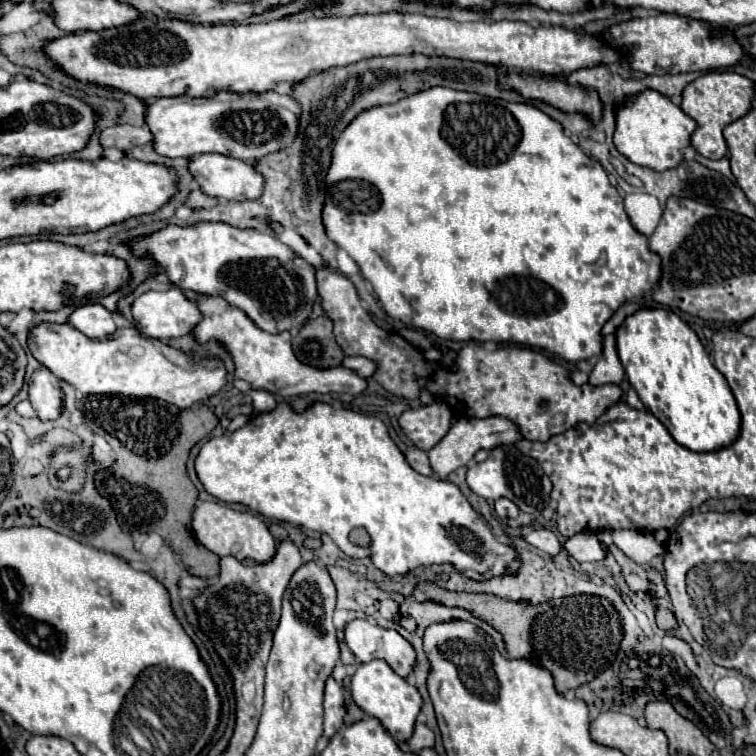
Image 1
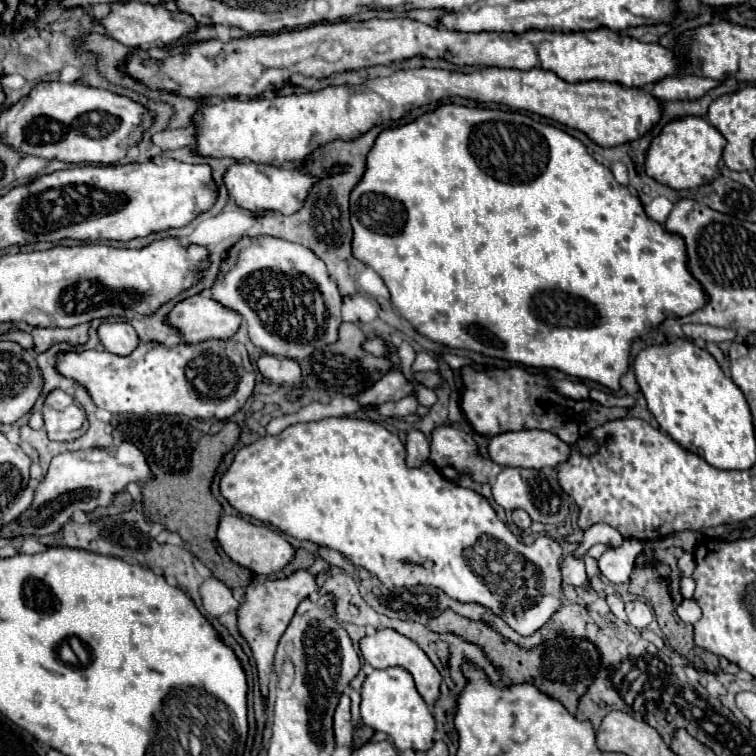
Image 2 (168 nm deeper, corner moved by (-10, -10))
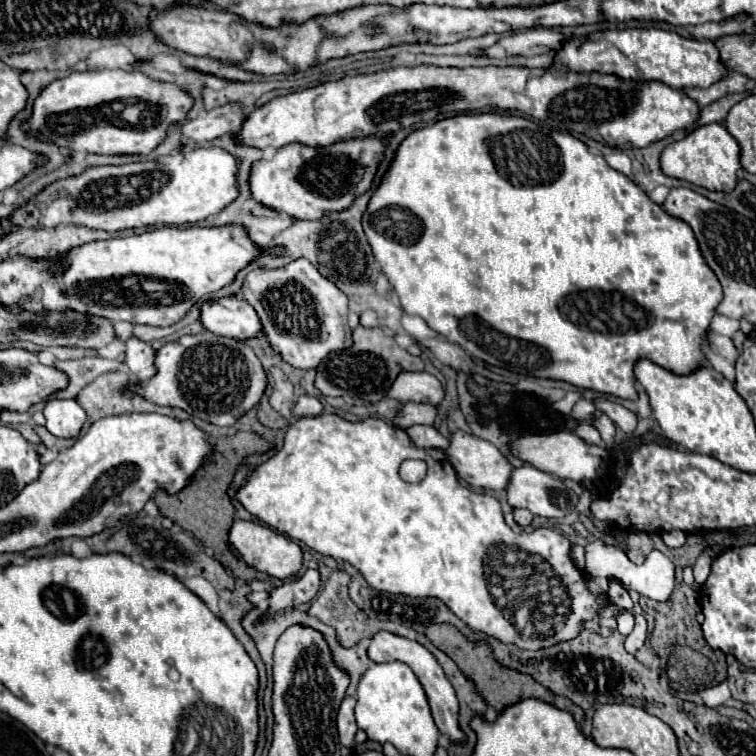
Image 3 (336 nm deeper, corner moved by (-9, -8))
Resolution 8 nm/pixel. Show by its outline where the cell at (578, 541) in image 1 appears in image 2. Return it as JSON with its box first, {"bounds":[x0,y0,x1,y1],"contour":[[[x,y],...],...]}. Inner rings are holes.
{"bounds":[598,539,642,583],"contour":[[[626,539],[622,547],[604,551],[598,559],[598,567],[602,575],[612,583],[626,583],[630,579],[630,573],[640,549],[642,549],[642,543],[638,539]]]}

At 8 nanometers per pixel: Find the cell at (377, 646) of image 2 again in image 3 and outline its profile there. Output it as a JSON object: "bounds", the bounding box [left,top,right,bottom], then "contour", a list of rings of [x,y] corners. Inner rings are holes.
{"bounds":[367,631,465,743],"contour":[[[379,631],[377,635],[373,635],[367,653],[369,653],[369,657],[375,663],[389,663],[389,661],[407,663],[413,669],[413,673],[417,675],[419,683],[423,685],[423,689],[427,693],[427,699],[429,699],[429,705],[431,705],[431,713],[433,713],[433,719],[435,719],[435,725],[439,727],[439,731],[445,737],[449,737],[453,743],[465,743],[465,733],[459,729],[459,703],[457,703],[455,691],[453,691],[451,683],[447,681],[447,677],[445,677],[441,665],[437,663],[437,659],[423,645],[419,645],[417,641],[387,633],[387,631]]]}

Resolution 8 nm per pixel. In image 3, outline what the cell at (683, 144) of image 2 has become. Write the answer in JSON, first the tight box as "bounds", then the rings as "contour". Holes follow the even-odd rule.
{"bounds":[661,123,741,193],"contour":[[[713,123],[697,127],[681,141],[675,141],[669,147],[665,147],[665,151],[661,153],[661,169],[669,177],[689,181],[693,185],[711,191],[731,193],[731,189],[735,189],[735,185],[739,183],[739,169],[741,169],[739,157],[741,157],[741,147],[737,139],[727,131],[725,125]]]}

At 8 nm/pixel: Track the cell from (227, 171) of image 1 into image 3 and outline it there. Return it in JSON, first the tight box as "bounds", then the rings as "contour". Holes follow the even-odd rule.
{"bounds":[251,137,385,219],"contour":[[[365,137],[337,141],[327,147],[291,143],[281,147],[269,161],[261,159],[251,169],[251,191],[259,203],[287,213],[295,219],[319,219],[329,211],[349,209],[357,197],[365,195],[385,157],[385,137]]]}

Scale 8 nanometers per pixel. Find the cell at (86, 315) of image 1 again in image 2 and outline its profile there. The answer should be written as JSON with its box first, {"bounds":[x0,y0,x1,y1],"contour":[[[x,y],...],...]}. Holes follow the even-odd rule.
{"bounds":[96,321,138,355],"contour":[[[104,321],[96,329],[100,343],[106,351],[116,355],[130,355],[138,347],[138,335],[134,327],[126,321]]]}

